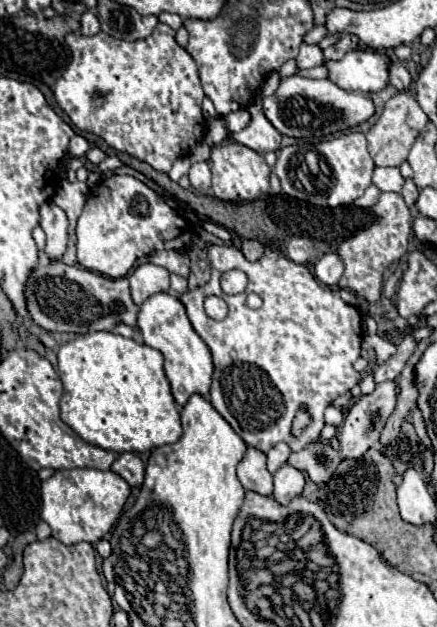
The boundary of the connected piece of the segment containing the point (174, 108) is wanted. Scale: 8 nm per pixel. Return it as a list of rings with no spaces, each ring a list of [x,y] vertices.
[[[158,24],[148,38],[136,42],[116,40],[112,36],[106,36],[104,32],[98,32],[94,36],[70,32],[66,34],[66,44],[72,52],[72,62],[56,80],[52,92],[60,108],[70,116],[72,124],[78,130],[102,138],[114,150],[146,162],[158,172],[168,172],[178,156],[186,156],[194,144],[204,140],[204,92],[200,86],[198,68],[192,56],[176,44],[174,30],[170,26]]]

